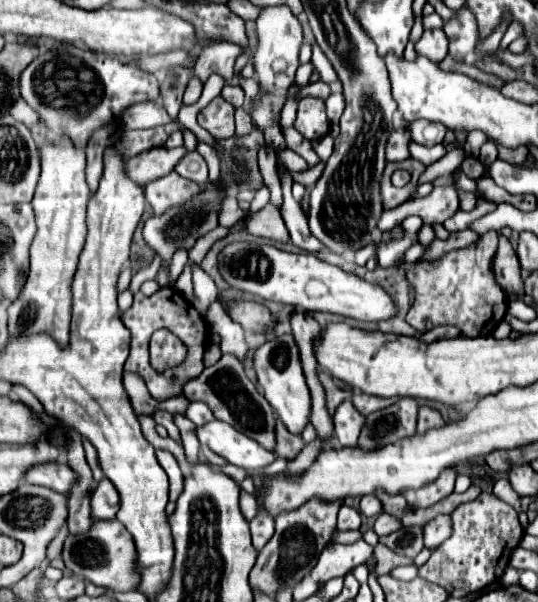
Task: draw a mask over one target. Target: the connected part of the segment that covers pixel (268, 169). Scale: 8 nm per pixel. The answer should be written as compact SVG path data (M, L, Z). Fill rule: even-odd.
M260 148L258 152L258 164L260 164L260 172L264 176L264 184L270 188L270 204L278 206L278 210L282 210L282 188L276 176L276 154L270 148Z

